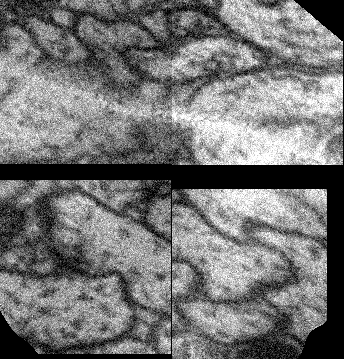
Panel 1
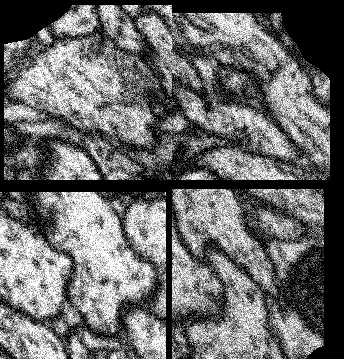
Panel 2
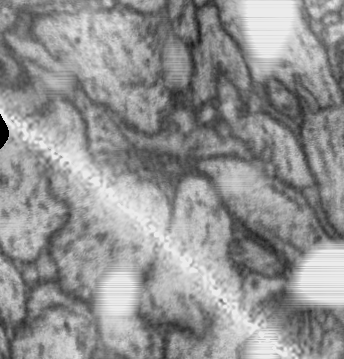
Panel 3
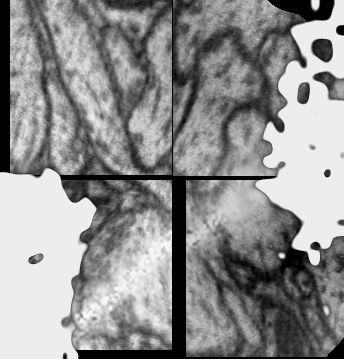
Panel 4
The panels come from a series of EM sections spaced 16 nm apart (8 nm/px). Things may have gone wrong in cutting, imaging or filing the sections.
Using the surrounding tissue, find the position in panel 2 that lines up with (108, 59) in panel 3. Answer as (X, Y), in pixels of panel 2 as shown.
(75, 88)

